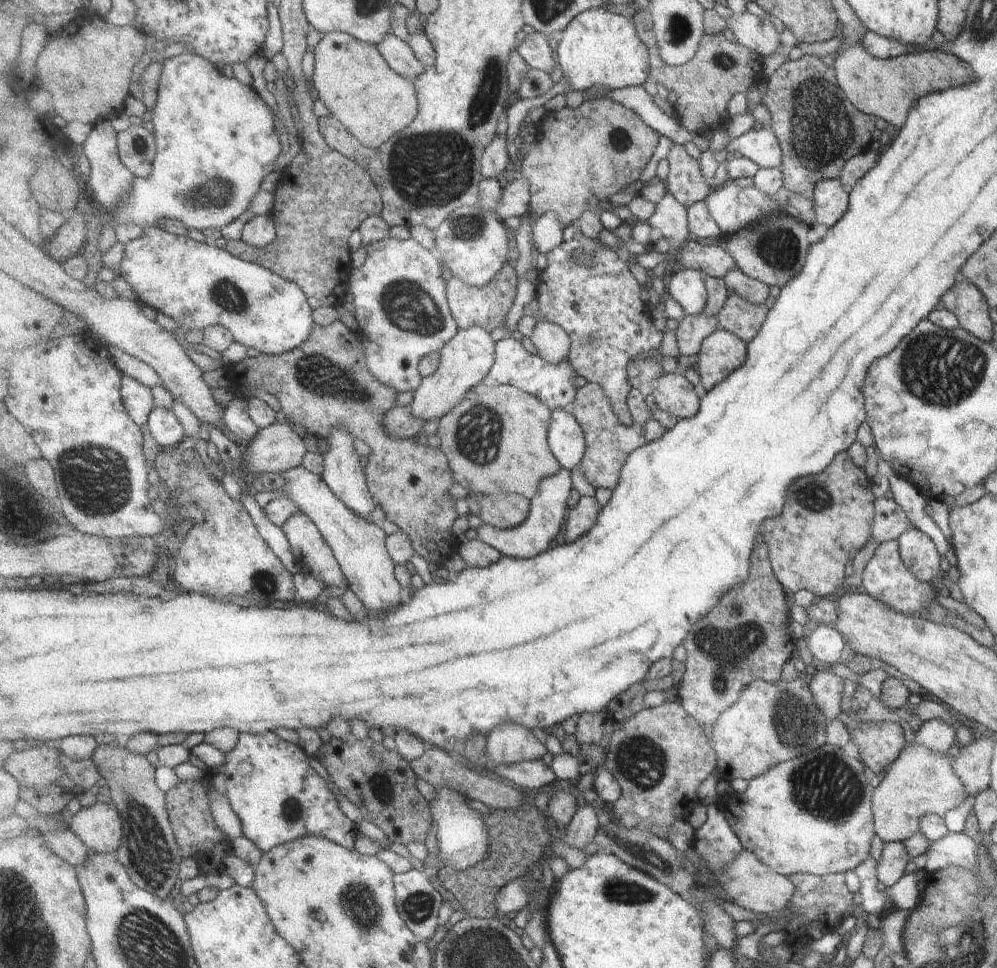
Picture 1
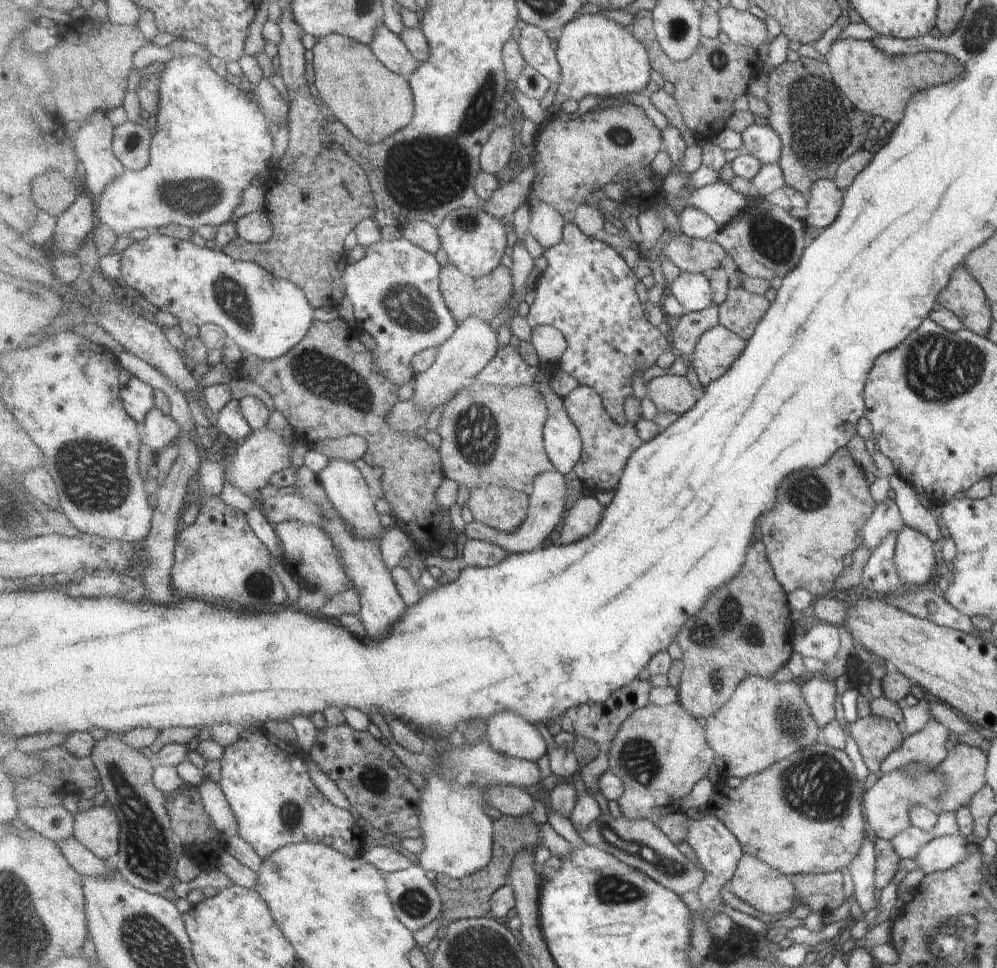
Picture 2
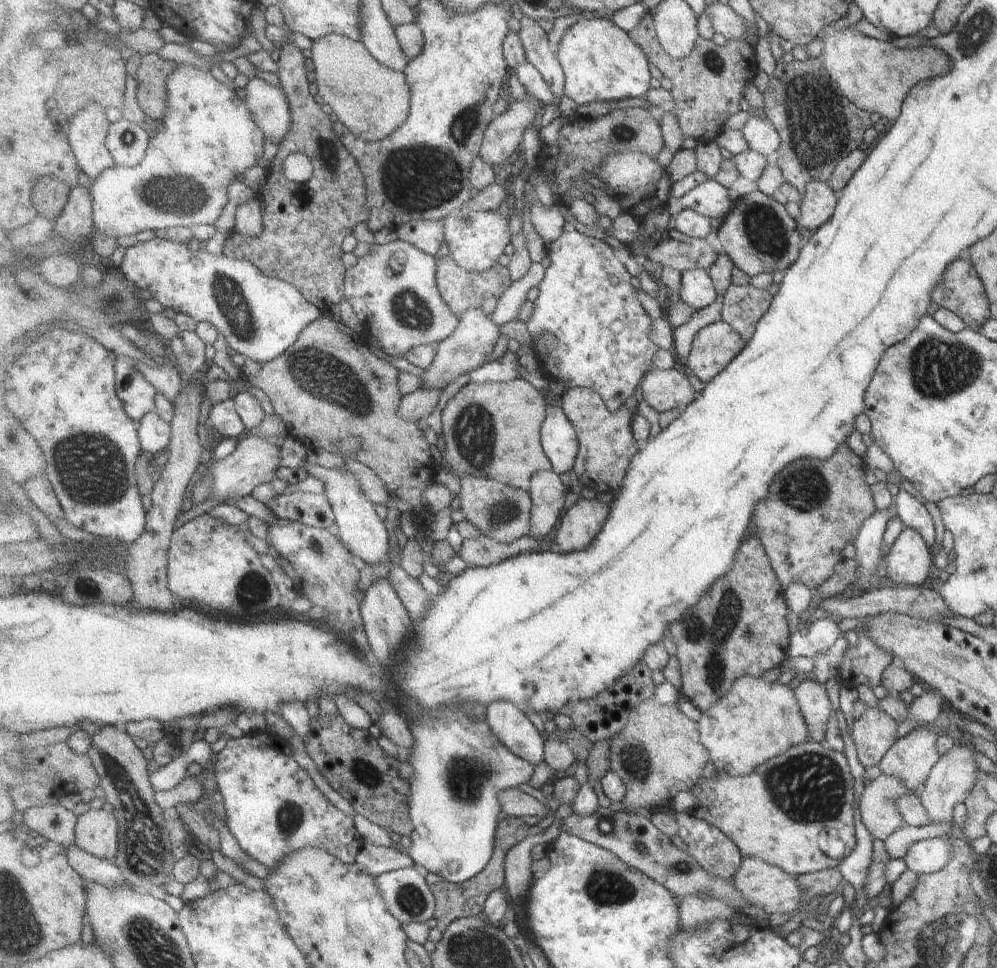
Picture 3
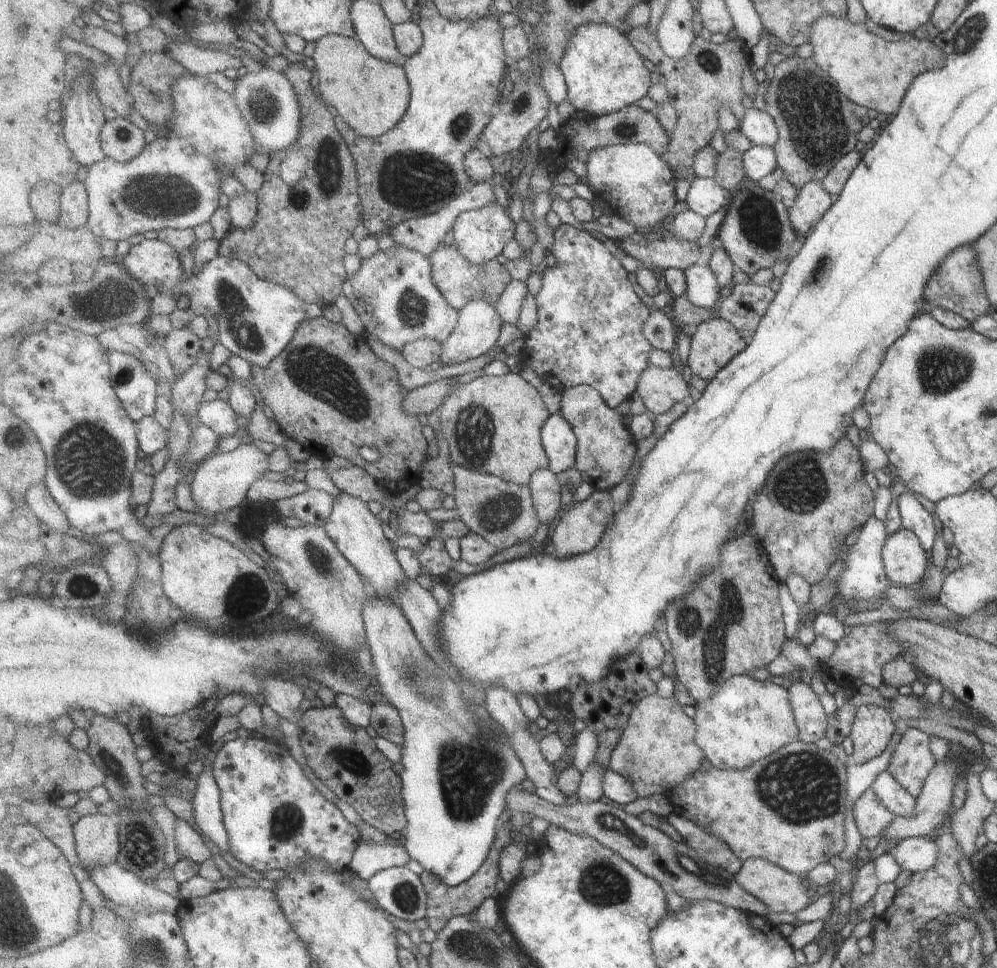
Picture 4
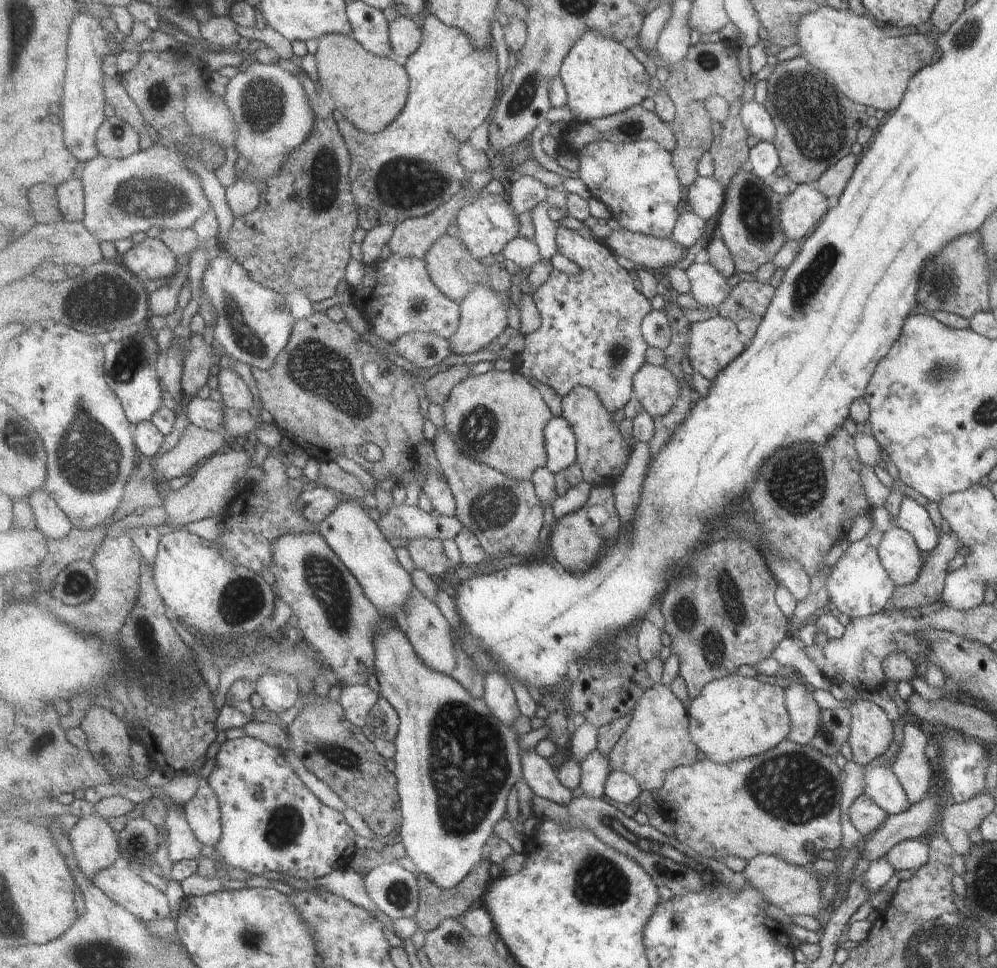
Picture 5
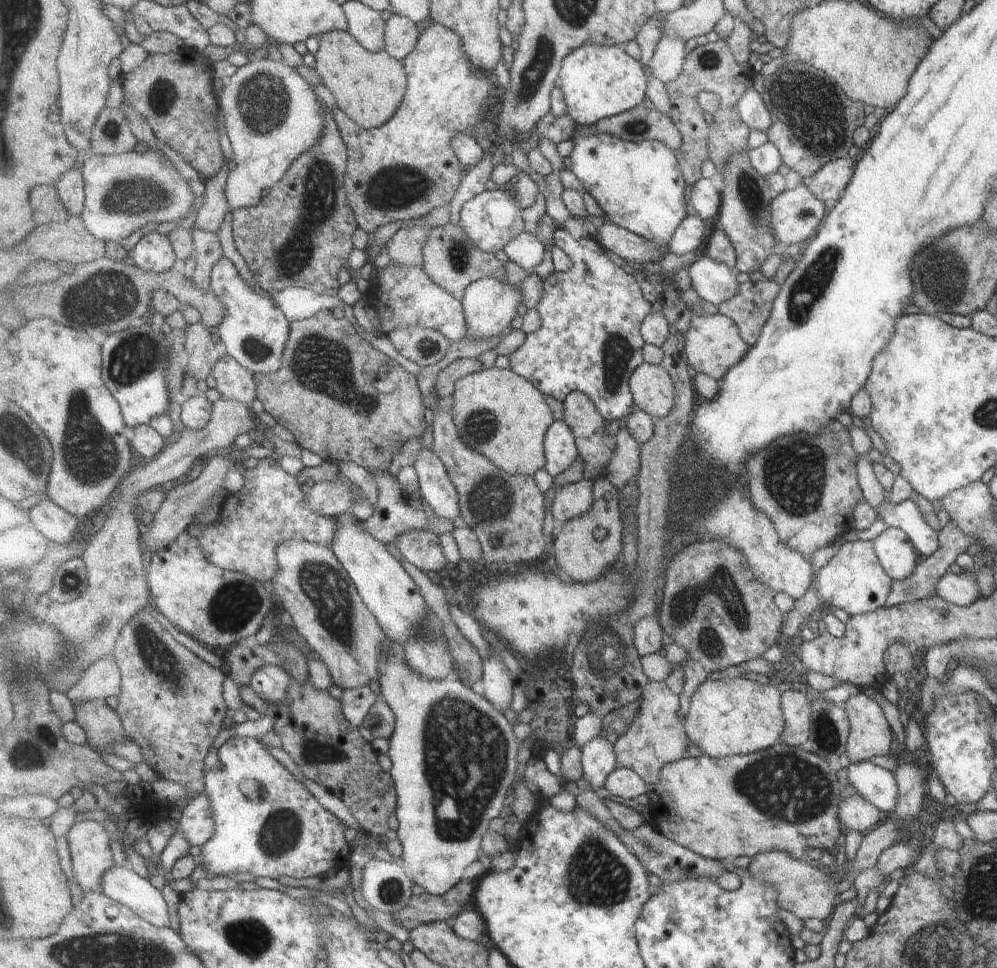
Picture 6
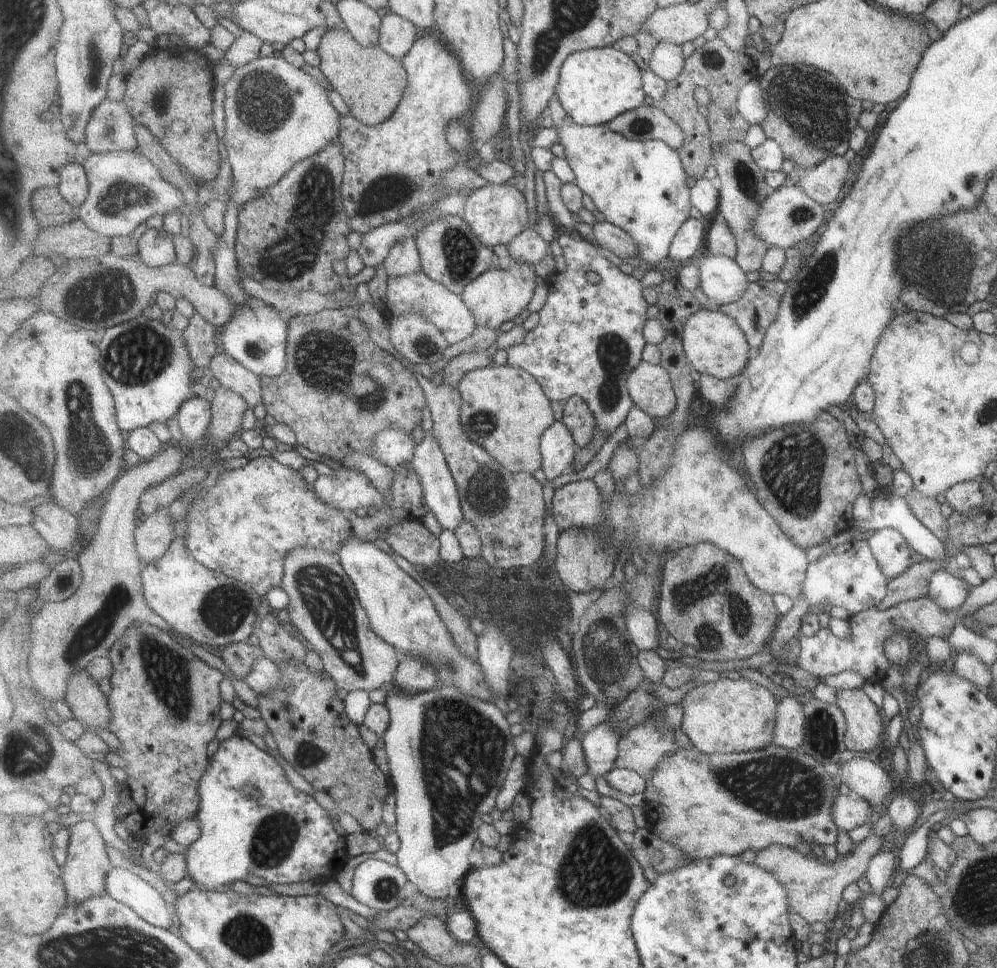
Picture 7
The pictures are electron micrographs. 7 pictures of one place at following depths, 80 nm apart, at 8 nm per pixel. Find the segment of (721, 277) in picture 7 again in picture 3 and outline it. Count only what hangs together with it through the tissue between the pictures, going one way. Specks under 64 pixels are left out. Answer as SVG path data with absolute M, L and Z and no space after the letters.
M695 269L683 273L679 297L698 311L711 306L719 295L711 274L705 269Z

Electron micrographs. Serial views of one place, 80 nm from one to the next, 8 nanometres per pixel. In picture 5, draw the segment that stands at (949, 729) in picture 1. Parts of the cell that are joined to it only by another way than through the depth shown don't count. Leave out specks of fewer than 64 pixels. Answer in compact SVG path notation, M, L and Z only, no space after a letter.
M906 722L901 732L899 751L888 770L901 786L907 804L917 804L923 800L930 786L930 778L935 771L932 761L925 756L928 743L925 734L915 725Z

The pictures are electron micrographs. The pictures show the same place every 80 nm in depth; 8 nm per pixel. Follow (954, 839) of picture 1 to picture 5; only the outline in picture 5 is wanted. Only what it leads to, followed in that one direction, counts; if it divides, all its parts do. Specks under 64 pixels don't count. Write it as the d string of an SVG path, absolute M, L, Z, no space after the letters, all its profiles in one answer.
M917 839L903 840L891 846L884 858L896 872L913 869L917 871L927 862L927 845Z

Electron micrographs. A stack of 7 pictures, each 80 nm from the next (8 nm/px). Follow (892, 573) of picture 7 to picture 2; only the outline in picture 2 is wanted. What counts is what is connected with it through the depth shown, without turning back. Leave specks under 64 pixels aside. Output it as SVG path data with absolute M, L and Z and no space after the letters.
M905 524L896 534L893 558L898 575L913 587L925 584L929 577L936 577L932 542Z

